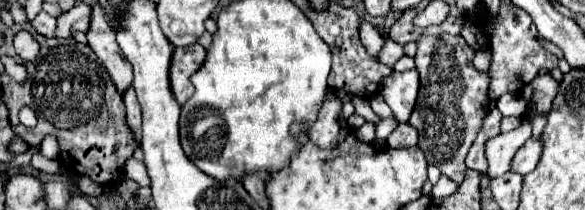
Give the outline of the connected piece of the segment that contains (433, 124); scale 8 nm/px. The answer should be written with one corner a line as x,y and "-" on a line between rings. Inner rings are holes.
441,34
421,36
417,40
415,62
419,72
419,96
409,122
419,132
419,148
427,162
457,184
463,182
467,170
465,156
489,108
489,76
473,66
473,56
475,52
467,46
463,36

